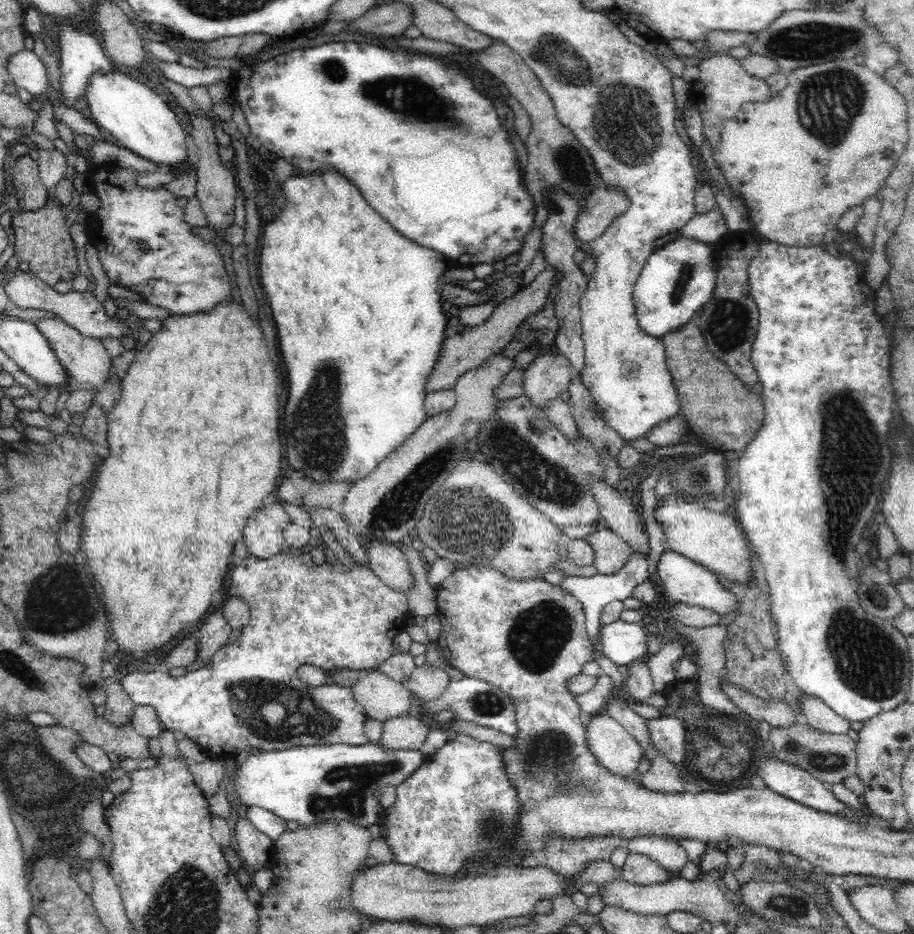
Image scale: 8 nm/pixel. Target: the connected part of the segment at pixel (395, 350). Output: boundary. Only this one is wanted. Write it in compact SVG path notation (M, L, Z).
M324 170L322 174L308 174L287 178L283 182L283 191L288 206L282 206L282 212L276 220L266 224L262 233L262 252L260 254L260 280L272 308L276 322L282 360L286 366L286 378L290 389L284 406L284 442L286 459L300 476L311 478L317 484L322 482L351 482L358 484L377 467L380 461L409 437L427 419L424 399L425 380L436 364L443 340L446 338L447 320L442 310L441 293L438 284L452 265L450 259L440 252L406 240L392 227L384 217L376 212L360 193L360 189L337 170Z

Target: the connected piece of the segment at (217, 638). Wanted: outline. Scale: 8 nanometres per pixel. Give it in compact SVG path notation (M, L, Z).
M221 610L216 614L212 614L200 628L198 656L196 656L196 659L207 663L217 650L226 645L226 640L228 640L232 630Z

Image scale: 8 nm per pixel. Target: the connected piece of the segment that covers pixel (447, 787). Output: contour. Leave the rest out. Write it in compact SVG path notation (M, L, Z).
M467 733L451 736L446 746L430 756L426 755L424 764L397 787L398 798L394 806L379 814L379 822L384 826L383 839L394 862L409 864L447 877L482 866L483 863L521 866L526 856L520 855L514 849L520 822L520 801L516 797L514 783L510 783L508 778L500 745L481 741Z

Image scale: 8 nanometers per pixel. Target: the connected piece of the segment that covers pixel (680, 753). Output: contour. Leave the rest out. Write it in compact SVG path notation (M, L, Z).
M661 716L656 719L646 717L645 721L651 742L658 753L666 756L674 765L686 760L688 744L682 719Z

